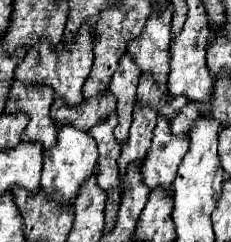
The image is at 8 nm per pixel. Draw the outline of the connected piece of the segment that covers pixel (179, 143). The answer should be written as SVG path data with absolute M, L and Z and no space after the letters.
M158 116L158 126L154 128L152 144L148 150L148 158L142 162L142 176L150 188L162 186L170 190L178 164L182 162L184 152L188 150L188 136L176 136L170 130L170 120Z

